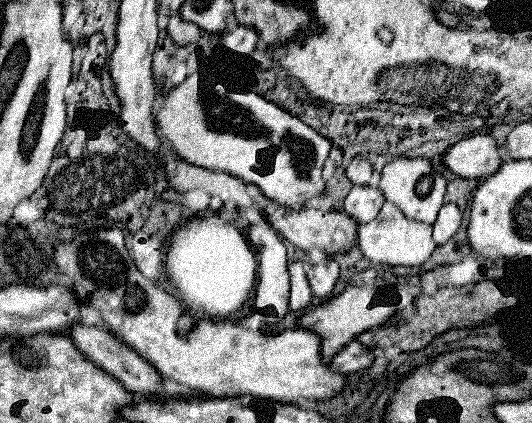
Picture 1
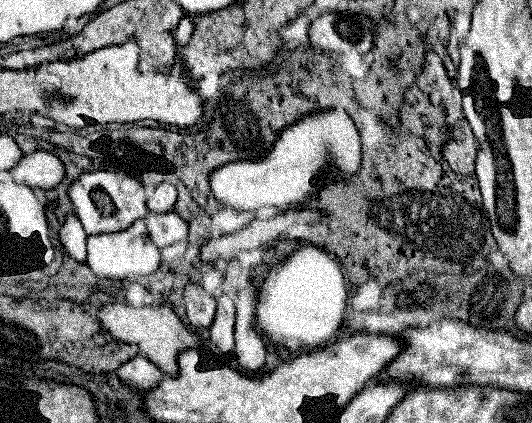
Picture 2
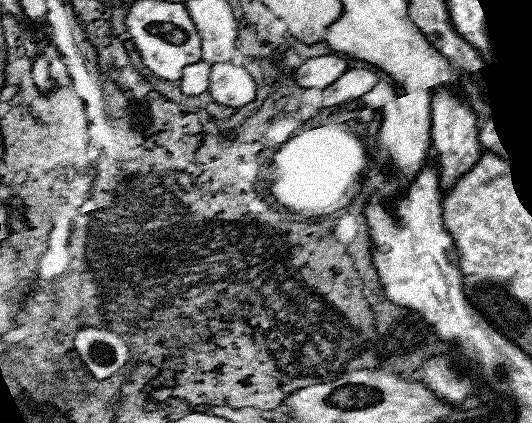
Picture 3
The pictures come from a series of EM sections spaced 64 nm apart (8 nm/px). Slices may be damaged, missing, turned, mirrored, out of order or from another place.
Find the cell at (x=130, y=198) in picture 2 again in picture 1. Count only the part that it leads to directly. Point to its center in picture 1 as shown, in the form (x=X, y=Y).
(x=410, y=184)

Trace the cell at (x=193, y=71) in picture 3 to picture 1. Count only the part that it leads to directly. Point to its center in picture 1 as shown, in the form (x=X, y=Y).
(x=359, y=172)

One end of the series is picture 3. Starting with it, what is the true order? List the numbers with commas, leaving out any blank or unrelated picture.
3, 2, 1

